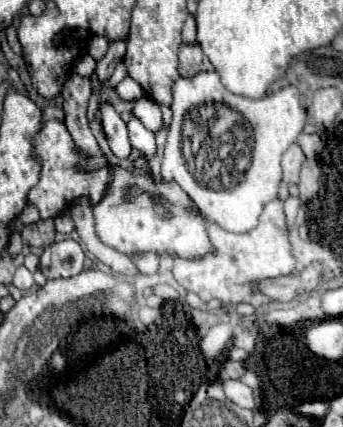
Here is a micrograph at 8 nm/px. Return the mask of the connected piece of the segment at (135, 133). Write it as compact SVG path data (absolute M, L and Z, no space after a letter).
M131 114L129 120L127 120L127 128L129 128L131 146L137 148L137 150L141 150L147 158L155 156L157 146L155 146L155 136L153 136L153 132L147 130L147 128L141 124L141 120L135 118L133 114Z

